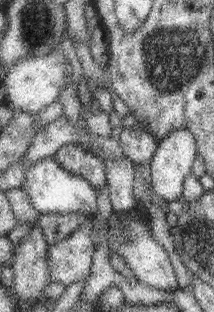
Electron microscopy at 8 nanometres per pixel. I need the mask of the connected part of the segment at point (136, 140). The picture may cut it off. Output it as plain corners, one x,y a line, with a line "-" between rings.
137,125
123,129
120,141
127,158
132,159
138,165
150,164
160,143
150,133

